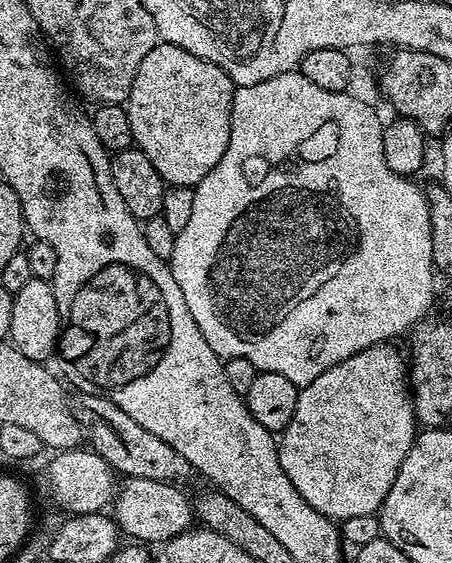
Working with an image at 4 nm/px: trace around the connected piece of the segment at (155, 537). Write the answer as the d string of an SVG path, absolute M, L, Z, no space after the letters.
M131 476L122 479L111 505L111 516L120 531L126 537L130 536L130 541L140 542L145 546L160 546L166 540L190 531L194 523L194 505L190 497L185 497L181 490L178 485L155 482L151 478Z

